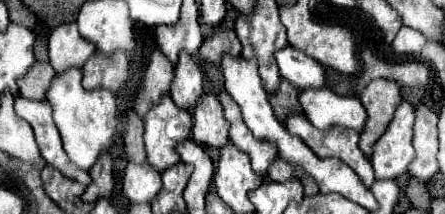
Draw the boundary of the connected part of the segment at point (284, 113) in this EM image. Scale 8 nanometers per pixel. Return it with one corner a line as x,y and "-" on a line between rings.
287,79
281,81
279,93
273,95
269,101
271,101
273,111
277,113
277,119
281,121
283,127
287,125
287,119
289,119
291,115
295,115
295,113
297,113
297,115
303,115
303,113
305,113
305,111
301,109
301,103
299,103
299,91
295,91
293,85
291,85

